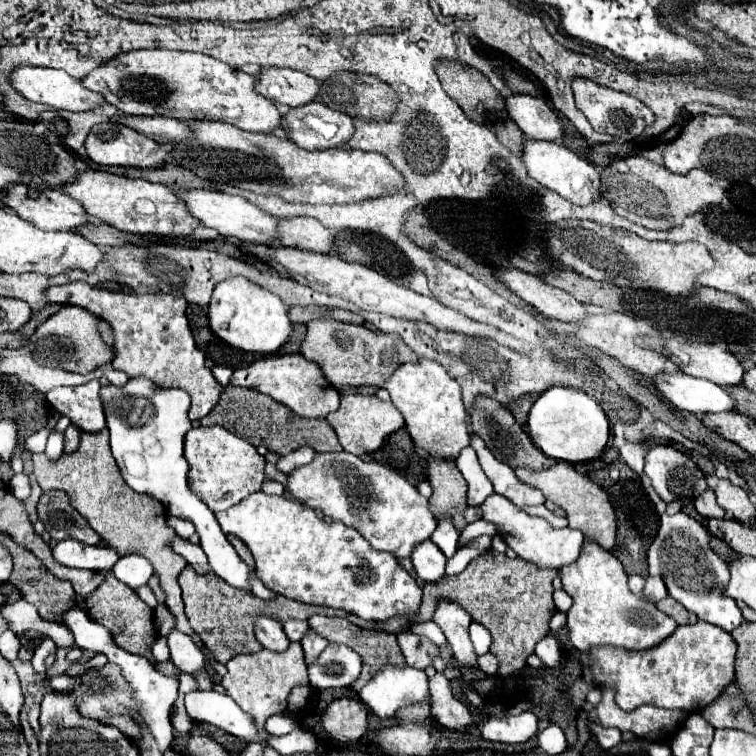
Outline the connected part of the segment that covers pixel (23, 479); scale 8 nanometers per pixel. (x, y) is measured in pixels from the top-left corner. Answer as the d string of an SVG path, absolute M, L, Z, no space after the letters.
M18 473L12 477L10 481L10 489L12 493L20 499L20 501L26 501L28 495L30 495L30 485L28 485L28 477L24 473Z

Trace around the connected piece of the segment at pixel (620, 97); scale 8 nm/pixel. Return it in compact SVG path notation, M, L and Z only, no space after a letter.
M576 77L572 81L572 91L574 91L576 107L586 115L586 119L590 121L590 125L596 131L610 133L614 137L622 137L622 139L630 141L630 139L640 139L644 133L644 127L654 121L652 111L642 101L638 101L636 97L626 95L622 91L614 91L610 87L604 87L604 85L598 85L590 79Z

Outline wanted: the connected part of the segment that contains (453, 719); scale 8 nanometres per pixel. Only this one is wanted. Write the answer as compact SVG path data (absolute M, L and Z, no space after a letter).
M436 673L434 677L430 677L430 693L434 699L432 717L440 725L454 731L464 731L472 725L470 709L452 695L450 683L442 673Z

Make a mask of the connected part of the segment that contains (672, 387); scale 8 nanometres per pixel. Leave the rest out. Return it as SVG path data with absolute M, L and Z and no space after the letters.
M678 371L660 373L654 383L662 397L666 397L676 409L696 415L734 411L734 399L712 381L696 379Z

